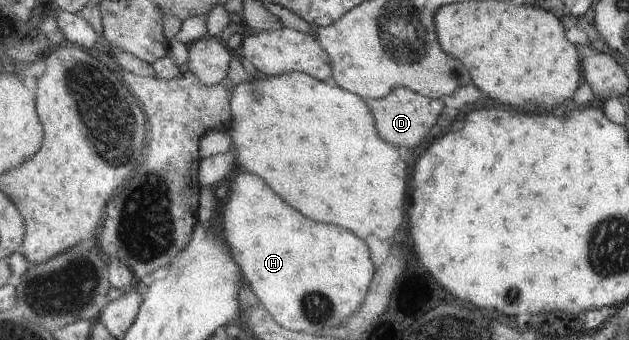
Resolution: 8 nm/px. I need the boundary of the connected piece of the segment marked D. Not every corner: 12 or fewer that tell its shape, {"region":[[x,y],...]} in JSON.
{"region":[[406,87],[369,99],[380,137],[410,151],[444,112]]}

